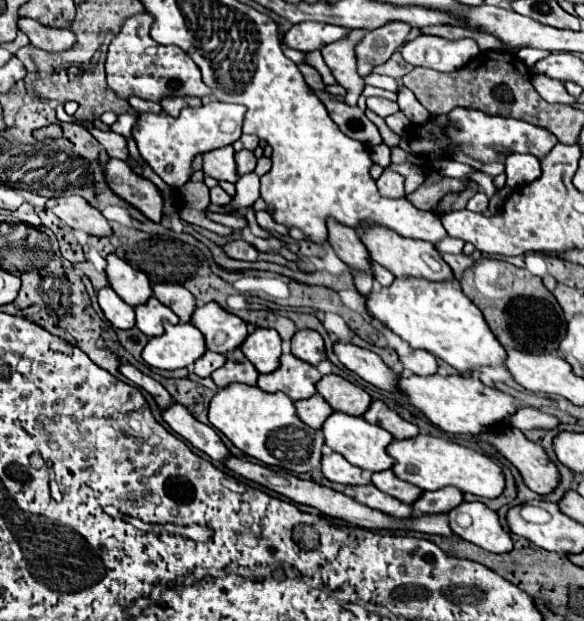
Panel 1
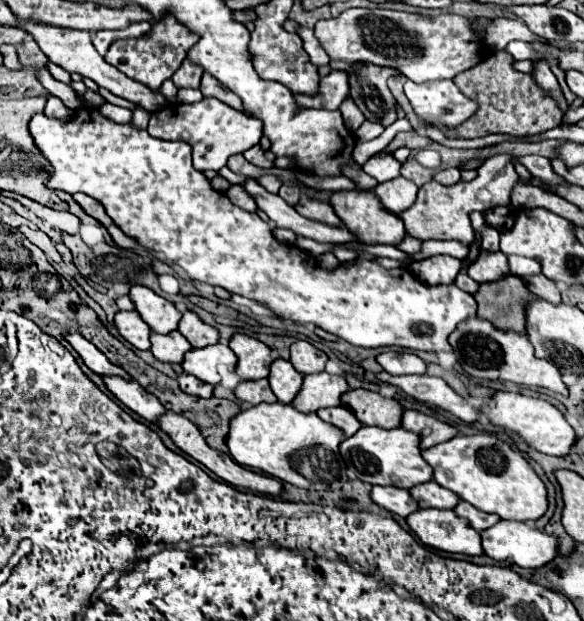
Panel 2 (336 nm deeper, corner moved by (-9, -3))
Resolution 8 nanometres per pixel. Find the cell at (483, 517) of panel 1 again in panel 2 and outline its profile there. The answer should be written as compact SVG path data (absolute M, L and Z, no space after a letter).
M498 521L494 527L488 527L480 535L482 535L484 553L488 557L496 559L496 561L510 561L518 567L536 569L536 567L542 567L542 565L546 565L548 561L552 561L556 557L556 539L546 535L540 529L532 529L528 523Z

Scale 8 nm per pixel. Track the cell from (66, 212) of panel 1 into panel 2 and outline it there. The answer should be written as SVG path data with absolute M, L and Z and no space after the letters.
M8 195L12 199L18 199L22 205L26 205L32 213L36 213L42 221L48 221L54 229L60 229L64 233L70 233L70 235L76 235L80 231L80 219L68 211L56 211L56 209L50 209L50 207L44 207L32 199L26 199L22 195Z

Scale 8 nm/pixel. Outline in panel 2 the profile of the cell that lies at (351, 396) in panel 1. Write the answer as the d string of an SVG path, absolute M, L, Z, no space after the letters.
M350 389L342 395L342 405L350 409L362 425L394 429L402 421L402 407L396 399L386 399L376 391Z

